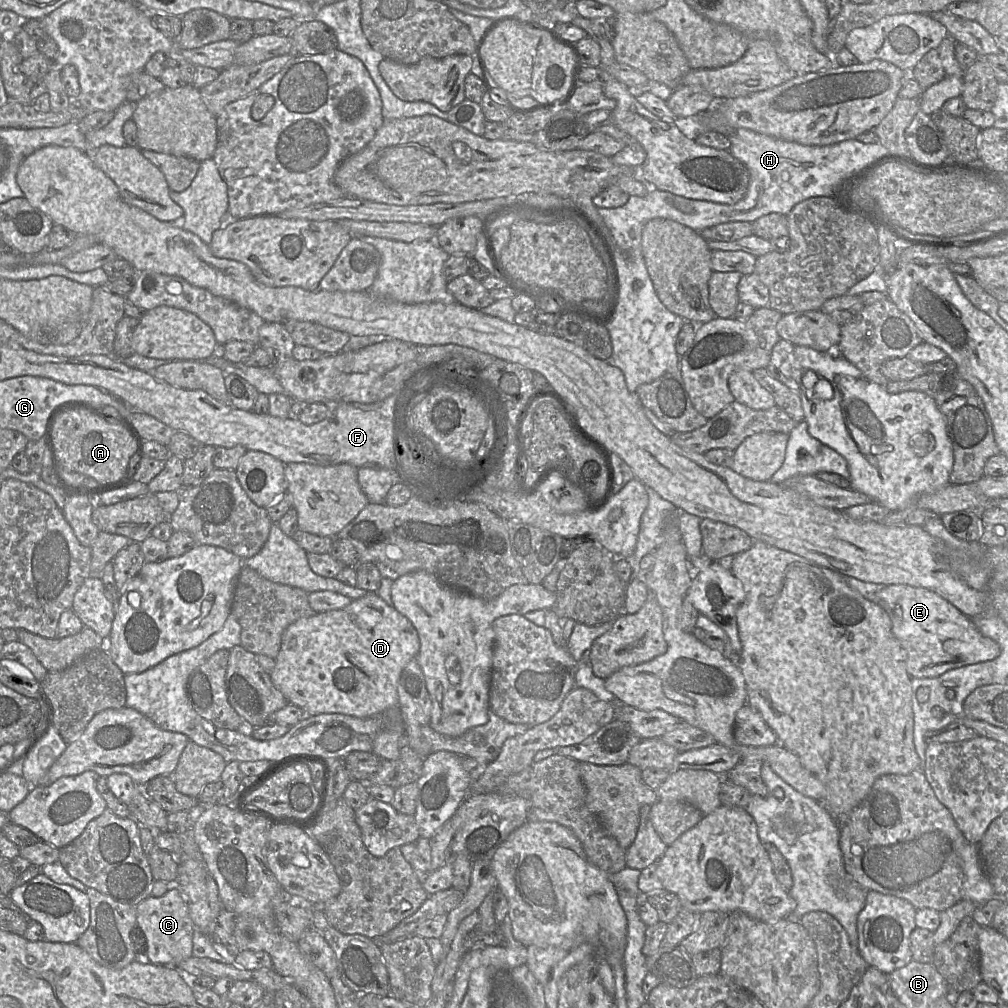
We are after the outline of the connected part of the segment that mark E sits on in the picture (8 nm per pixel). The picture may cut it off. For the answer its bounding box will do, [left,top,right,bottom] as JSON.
[875,585,1000,678]

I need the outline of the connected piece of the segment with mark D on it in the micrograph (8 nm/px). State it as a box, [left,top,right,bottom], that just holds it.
[270,593,420,718]

